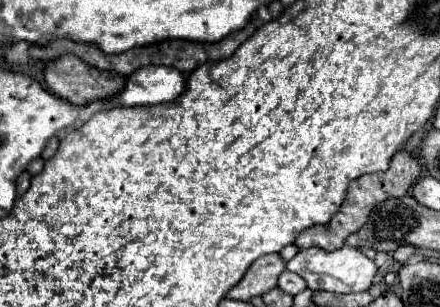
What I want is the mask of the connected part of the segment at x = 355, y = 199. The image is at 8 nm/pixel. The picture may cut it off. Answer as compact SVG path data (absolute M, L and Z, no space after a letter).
M398 151L392 161L390 161L390 169L382 171L382 173L372 173L372 175L364 175L356 181L352 181L350 189L348 189L348 197L342 203L340 211L332 217L332 221L328 225L316 225L310 227L308 231L302 231L302 235L294 241L300 249L308 249L308 247L322 247L324 251L336 251L344 245L346 237L350 233L356 233L366 221L368 215L374 207L378 207L380 203L384 203L390 197L404 197L410 193L410 187L414 187L418 183L418 179L422 177L422 163L418 161L418 157L414 157L408 151Z

